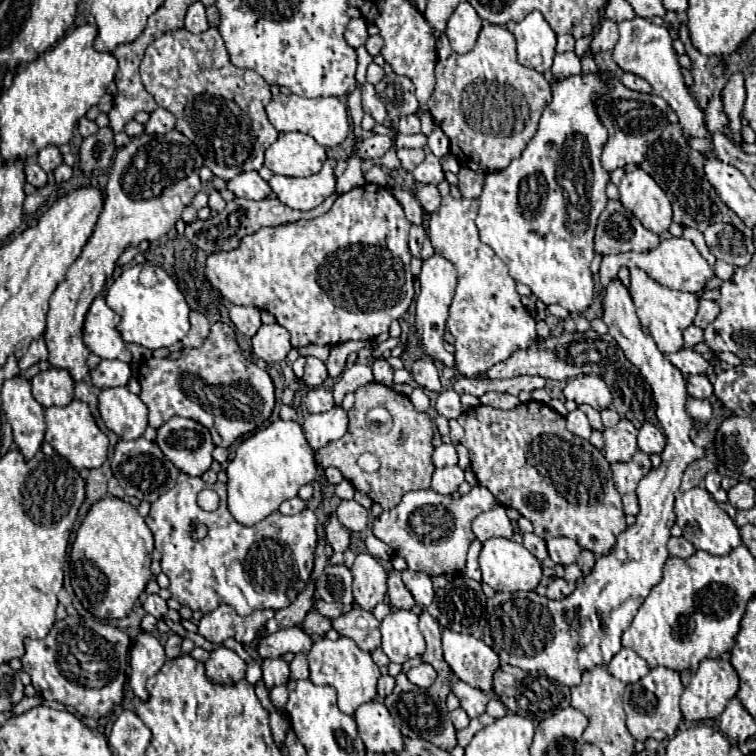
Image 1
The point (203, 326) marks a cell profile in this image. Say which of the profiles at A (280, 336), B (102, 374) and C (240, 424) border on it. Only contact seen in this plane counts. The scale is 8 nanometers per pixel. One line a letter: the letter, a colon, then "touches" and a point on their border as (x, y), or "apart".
A: apart
B: apart
C: touches (202, 343)

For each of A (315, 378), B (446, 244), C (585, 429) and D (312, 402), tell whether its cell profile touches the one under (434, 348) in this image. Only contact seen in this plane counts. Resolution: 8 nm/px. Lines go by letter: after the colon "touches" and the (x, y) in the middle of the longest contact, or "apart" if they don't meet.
A: apart
B: touches (454, 287)
C: apart
D: apart

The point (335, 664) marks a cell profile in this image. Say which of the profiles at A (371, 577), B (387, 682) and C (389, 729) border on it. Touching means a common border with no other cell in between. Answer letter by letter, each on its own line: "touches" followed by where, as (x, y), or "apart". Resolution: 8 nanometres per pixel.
A: apart
B: touches (376, 687)
C: touches (363, 704)

